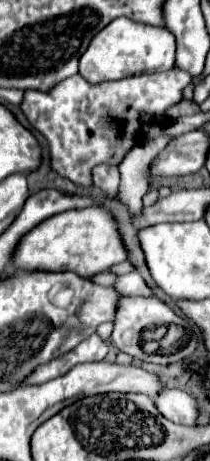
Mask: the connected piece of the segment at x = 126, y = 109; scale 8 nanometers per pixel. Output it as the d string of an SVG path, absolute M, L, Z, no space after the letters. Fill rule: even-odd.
M179 67L165 71L165 73L149 73L149 75L137 75L137 77L127 77L121 81L107 81L99 85L87 83L81 75L73 75L65 79L63 83L55 85L51 91L25 91L23 101L21 101L21 111L25 113L27 121L47 139L49 143L49 161L51 169L85 187L91 187L91 169L99 163L107 165L119 165L125 155L143 139L141 131L145 127L153 125L165 125L167 123L167 109L179 101L183 101L183 89L191 83L191 75L181 71Z

